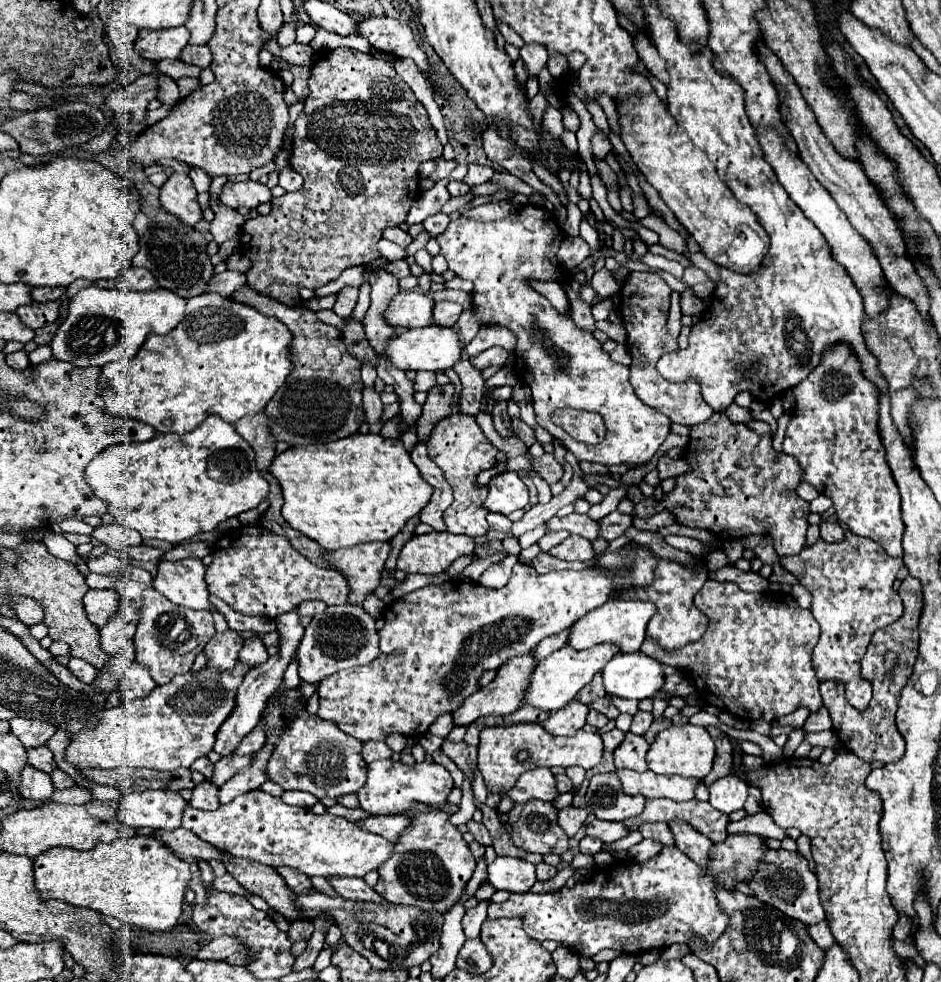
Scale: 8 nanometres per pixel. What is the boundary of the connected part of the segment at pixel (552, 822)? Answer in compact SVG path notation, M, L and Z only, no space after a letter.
M531 800L529 804L517 804L509 814L501 814L499 820L507 828L517 848L537 854L565 854L567 836L557 824L557 810L551 802Z

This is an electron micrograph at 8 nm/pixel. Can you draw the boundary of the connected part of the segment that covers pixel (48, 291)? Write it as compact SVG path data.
M33 288L31 298L33 302L51 302L59 300L65 294L65 288Z

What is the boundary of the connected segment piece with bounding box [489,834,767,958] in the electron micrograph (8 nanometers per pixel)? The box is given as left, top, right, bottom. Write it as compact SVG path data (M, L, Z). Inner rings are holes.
M735 834L727 836L721 844L713 844L709 852L709 864L701 868L695 864L685 852L681 852L677 846L663 848L657 856L637 862L637 860L619 860L613 866L603 866L593 870L587 882L577 882L573 888L559 888L557 892L547 894L511 894L509 900L501 904L489 904L489 920L495 918L521 918L525 932L535 938L537 942L543 940L559 940L565 942L569 948L577 950L579 956L593 958L599 950L613 948L623 954L635 954L645 952L651 948L667 948L675 942L689 942L693 938L701 938L707 946L711 946L727 928L729 920L725 912L721 912L717 898L715 898L715 886L719 880L719 886L725 890L735 892L737 882L749 882L757 866L763 862L767 842L763 836L757 834Z

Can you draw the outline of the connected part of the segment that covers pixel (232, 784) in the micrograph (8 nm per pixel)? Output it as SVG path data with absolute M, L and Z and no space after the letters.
M269 742L263 744L263 748L257 750L257 754L253 756L251 764L245 766L241 772L237 772L237 776L229 778L219 788L221 804L227 804L235 796L245 794L245 792L251 792L253 788L259 788L267 780L267 762L269 762L269 756L271 754L273 754L273 746Z

